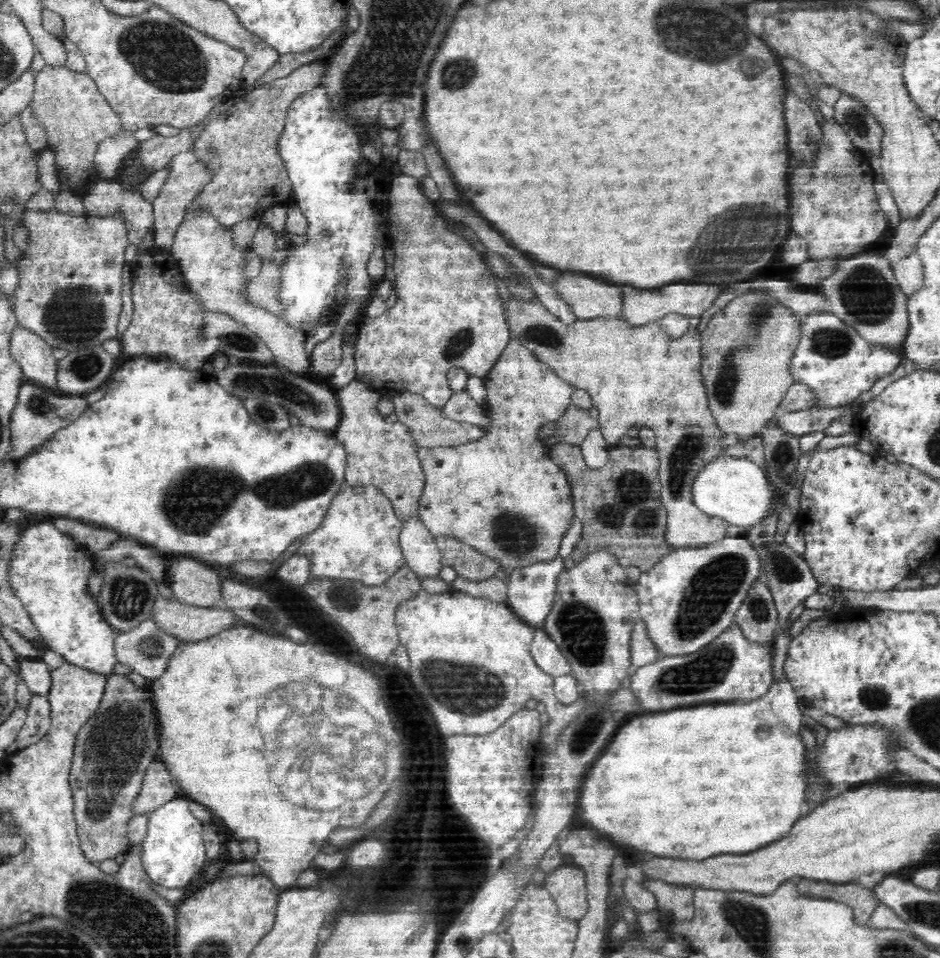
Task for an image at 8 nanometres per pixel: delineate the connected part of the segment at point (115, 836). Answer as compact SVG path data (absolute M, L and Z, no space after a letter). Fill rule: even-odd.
M110 673L97 713L88 719L75 740L68 782L74 799L79 845L85 857L94 864L125 854L132 847L127 837L127 824L134 816L131 808L142 789L146 769L158 759L159 722L154 709L150 694L144 688L138 688L126 675Z

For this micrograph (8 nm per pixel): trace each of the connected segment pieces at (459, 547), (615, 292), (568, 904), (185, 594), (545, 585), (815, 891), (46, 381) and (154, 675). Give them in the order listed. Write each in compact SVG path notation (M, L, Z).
M440 534L435 542L441 554L442 566L454 567L457 576L469 581L483 581L502 568L502 562L480 554L452 535Z
M561 272L559 276L552 288L560 293L560 300L568 304L578 319L621 317L624 297L621 296L620 285L571 272Z
M560 865L546 875L543 884L558 905L562 917L579 922L587 913L586 877L580 867Z
M181 556L168 566L166 574L176 600L204 608L221 604L222 580L210 566Z
M558 556L554 560L537 562L524 568L514 569L509 574L505 604L514 615L532 628L542 628L548 618L555 596L558 575L565 569L565 560Z
M797 879L798 892L805 897L828 899L852 907L856 924L866 925L873 910L879 905L876 893L856 882L833 883L830 881L813 881Z
M17 326L12 330L10 336L10 352L15 358L15 361L19 362L20 366L23 368L25 380L56 392L57 360L52 355L52 349L52 346L50 346L39 334L32 332L28 328Z
M151 617L129 631L119 633L116 640L114 640L116 660L121 664L130 666L131 670L138 673L138 675L152 681L159 679L168 668L168 662L170 662L171 656L180 643L180 639L164 633L164 630L160 629Z

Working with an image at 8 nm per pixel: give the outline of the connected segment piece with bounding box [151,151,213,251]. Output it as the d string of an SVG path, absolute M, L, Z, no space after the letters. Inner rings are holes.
M184 151L175 154L175 157L165 166L170 172L163 182L160 192L151 200L153 206L153 228L155 233L156 250L169 250L173 244L174 234L186 214L188 204L202 191L202 187L213 179L213 174L205 164L196 160L194 153Z

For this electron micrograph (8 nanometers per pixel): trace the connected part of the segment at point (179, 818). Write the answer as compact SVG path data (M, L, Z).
M178 794L166 804L155 808L149 813L147 835L140 844L143 847L142 861L146 874L152 882L165 887L190 885L192 878L208 864L202 837L203 822L192 815L188 804L190 799Z

